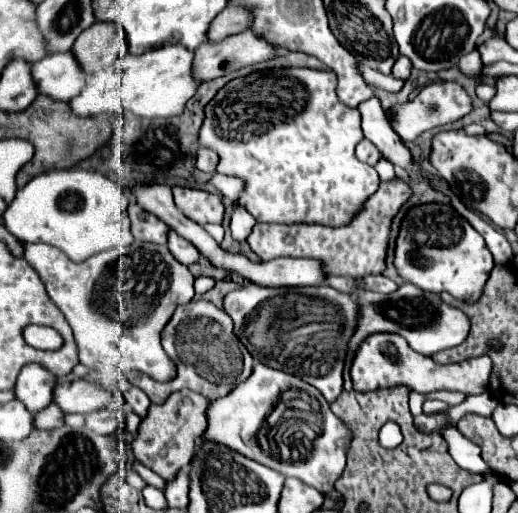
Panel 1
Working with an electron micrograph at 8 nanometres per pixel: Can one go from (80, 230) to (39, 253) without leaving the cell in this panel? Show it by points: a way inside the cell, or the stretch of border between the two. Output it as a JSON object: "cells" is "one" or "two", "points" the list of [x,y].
{"cells":"two","points":[[23,243],[49,244],[62,250],[72,262],[80,263],[112,248],[127,248],[135,241]]}

